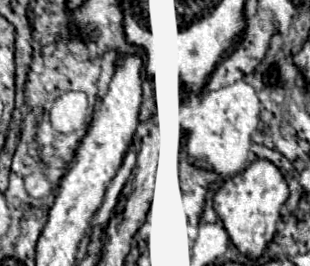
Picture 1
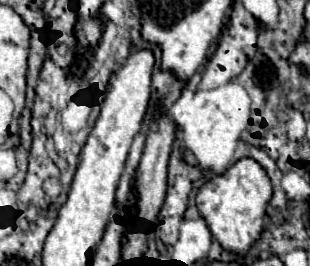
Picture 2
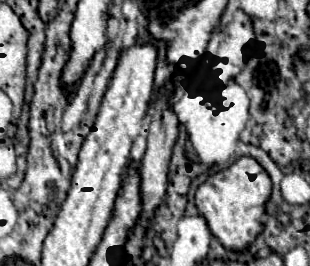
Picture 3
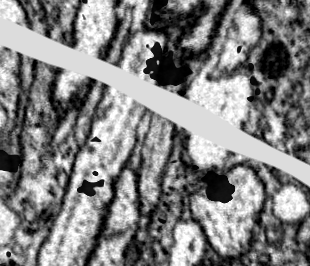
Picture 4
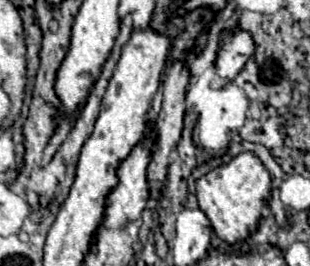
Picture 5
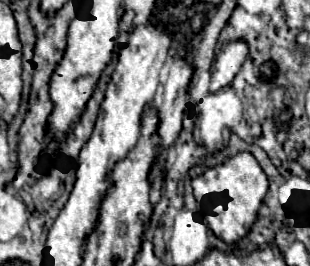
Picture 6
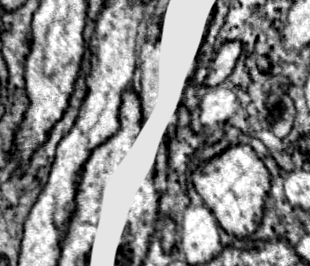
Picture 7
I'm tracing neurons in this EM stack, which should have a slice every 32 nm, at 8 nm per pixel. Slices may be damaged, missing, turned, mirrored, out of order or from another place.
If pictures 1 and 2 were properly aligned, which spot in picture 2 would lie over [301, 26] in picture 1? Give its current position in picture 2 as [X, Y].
[289, 26]

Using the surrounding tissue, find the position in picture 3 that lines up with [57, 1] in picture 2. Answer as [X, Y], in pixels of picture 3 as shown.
[57, 1]

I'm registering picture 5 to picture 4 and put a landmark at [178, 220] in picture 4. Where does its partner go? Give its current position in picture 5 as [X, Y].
[183, 211]

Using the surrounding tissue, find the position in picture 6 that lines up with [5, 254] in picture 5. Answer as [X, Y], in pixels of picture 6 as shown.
[4, 258]

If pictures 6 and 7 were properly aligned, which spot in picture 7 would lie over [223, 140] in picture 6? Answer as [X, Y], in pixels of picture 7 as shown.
[221, 134]

